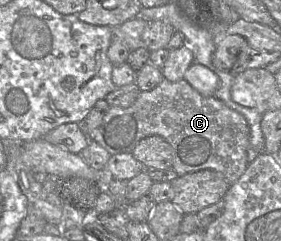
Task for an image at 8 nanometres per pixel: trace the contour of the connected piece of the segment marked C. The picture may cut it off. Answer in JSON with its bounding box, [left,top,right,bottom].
[90,78,250,185]

